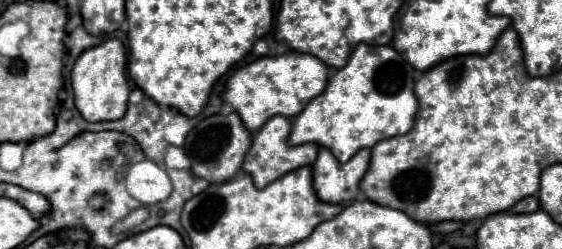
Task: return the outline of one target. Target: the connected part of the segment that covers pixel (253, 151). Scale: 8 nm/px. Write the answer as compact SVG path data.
M273 116L255 136L253 136L253 144L245 156L245 164L243 170L247 174L253 176L253 182L257 188L265 188L267 184L275 182L277 178L281 178L283 174L297 170L301 166L309 166L315 162L319 146L317 144L301 144L301 146L289 146L287 138L291 132L291 120L287 120L285 116Z

